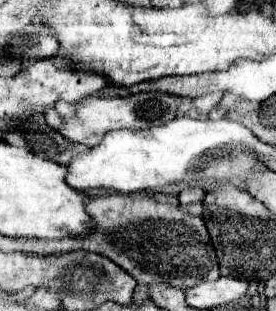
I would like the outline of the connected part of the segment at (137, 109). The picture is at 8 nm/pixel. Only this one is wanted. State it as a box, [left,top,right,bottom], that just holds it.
[59,91,181,147]

